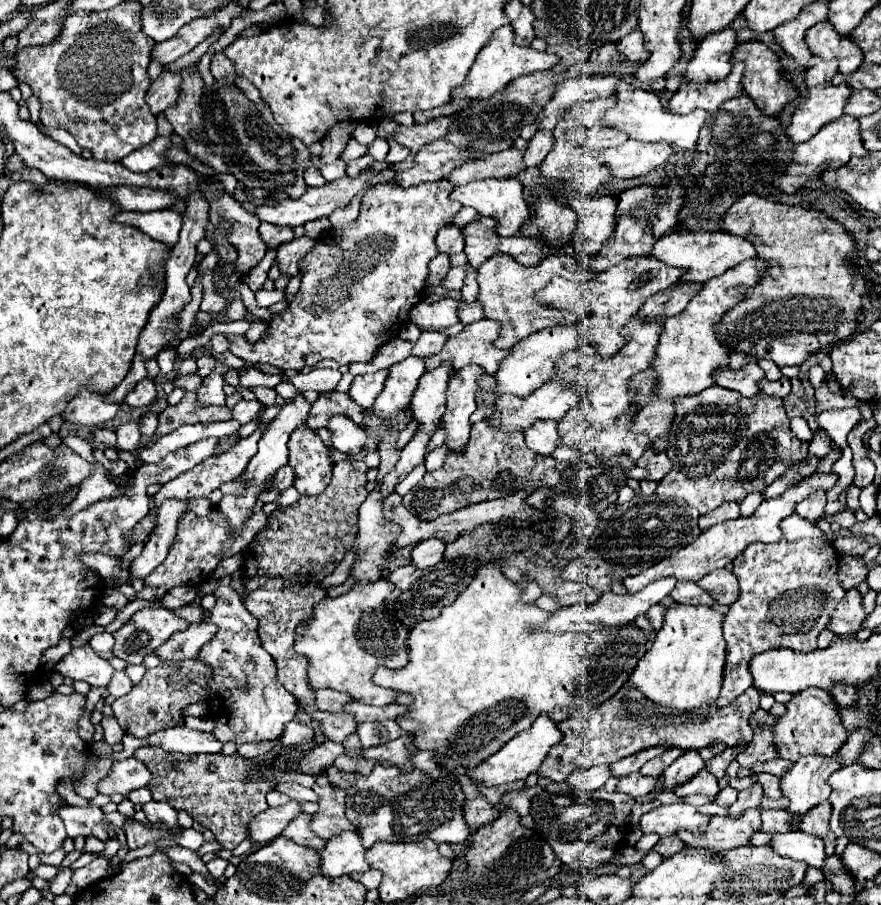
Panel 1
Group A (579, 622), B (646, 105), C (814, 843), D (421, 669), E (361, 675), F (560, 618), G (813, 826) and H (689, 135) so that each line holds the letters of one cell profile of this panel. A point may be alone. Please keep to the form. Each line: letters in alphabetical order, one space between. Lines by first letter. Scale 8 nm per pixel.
A F
B H
C
D
E
G

